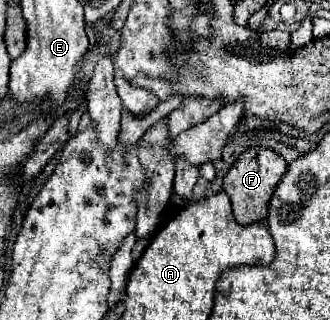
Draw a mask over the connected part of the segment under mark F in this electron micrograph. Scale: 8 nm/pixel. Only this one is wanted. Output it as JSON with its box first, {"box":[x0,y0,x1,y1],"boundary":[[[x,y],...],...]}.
{"box":[224,147,286,225],"boundary":[[[254,147],[238,157],[238,161],[232,165],[228,175],[224,177],[224,191],[230,197],[234,217],[240,225],[252,225],[254,221],[266,219],[268,201],[284,173],[286,173],[286,161],[282,161],[282,157],[278,157],[278,153],[270,149]]]}

